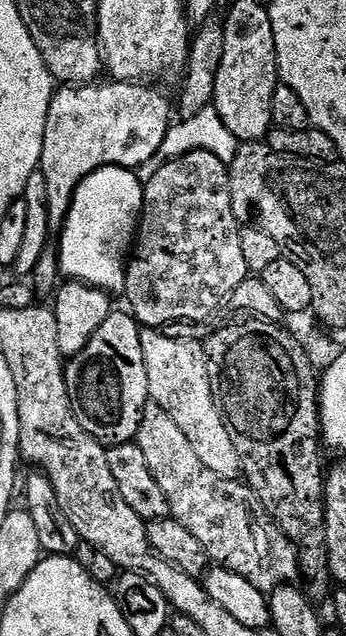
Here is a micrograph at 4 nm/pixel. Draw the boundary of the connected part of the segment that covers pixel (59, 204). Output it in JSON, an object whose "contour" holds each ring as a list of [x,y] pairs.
{"contour":[[[105,79],[100,83],[61,87],[54,92],[51,107],[47,111],[47,131],[43,135],[43,155],[39,170],[43,179],[47,179],[50,230],[60,231],[65,226],[75,191],[79,183],[87,179],[87,175],[108,165],[135,171],[140,165],[147,163],[147,159],[151,159],[155,151],[159,151],[159,143],[163,143],[171,124],[171,101],[149,85],[152,84]]]}

